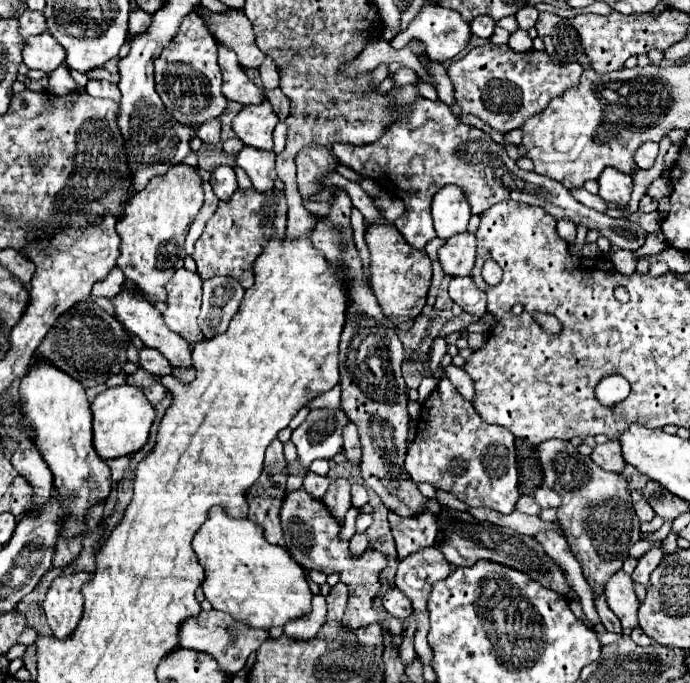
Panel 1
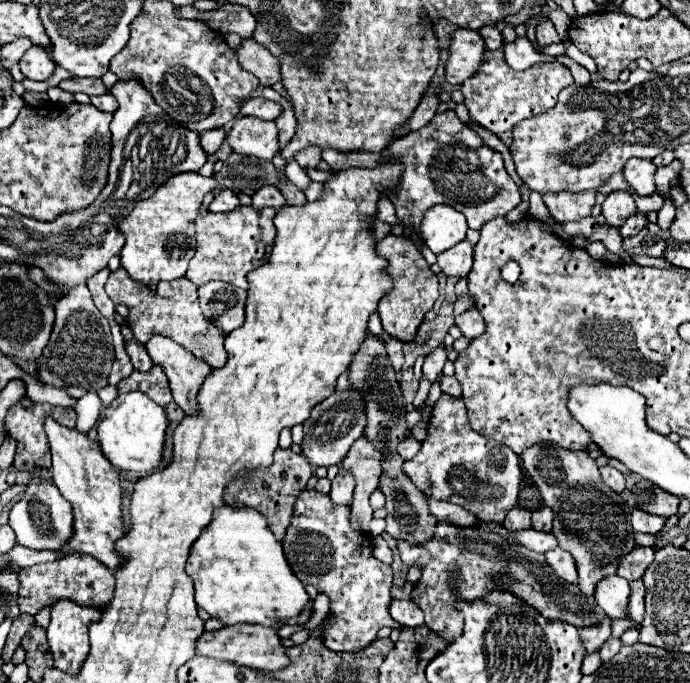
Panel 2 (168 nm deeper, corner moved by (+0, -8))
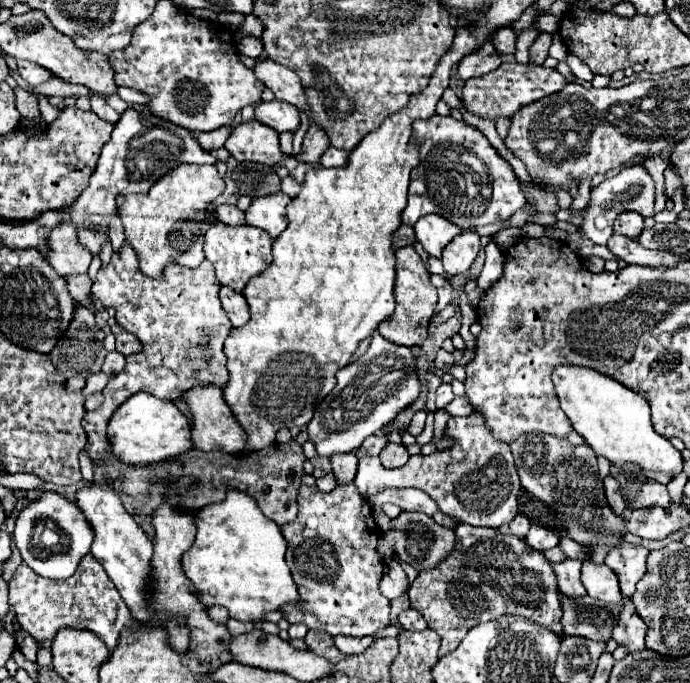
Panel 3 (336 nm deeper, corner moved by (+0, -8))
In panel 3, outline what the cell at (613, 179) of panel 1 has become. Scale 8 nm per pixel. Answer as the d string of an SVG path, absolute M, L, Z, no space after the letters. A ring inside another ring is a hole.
M622 212L614 222L614 232L624 236L638 236L644 230L644 218L638 216L638 212Z

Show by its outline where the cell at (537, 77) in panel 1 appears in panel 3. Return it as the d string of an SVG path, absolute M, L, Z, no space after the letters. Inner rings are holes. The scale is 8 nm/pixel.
M504 62L494 72L488 72L486 76L466 80L462 88L462 102L466 110L472 112L474 116L496 122L498 118L512 118L514 112L518 112L518 108L524 108L526 104L532 104L534 100L542 100L544 96L560 92L564 86L566 86L566 78L554 68L544 68L532 62L528 64Z

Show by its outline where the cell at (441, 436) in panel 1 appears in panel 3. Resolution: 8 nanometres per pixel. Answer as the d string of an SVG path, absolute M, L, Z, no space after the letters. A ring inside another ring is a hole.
M476 412L466 418L450 416L446 436L454 440L454 448L446 448L446 452L434 450L428 456L410 456L402 468L382 468L378 456L362 458L358 462L358 474L354 480L356 488L364 498L386 488L418 488L434 498L444 514L456 518L458 522L488 528L500 528L502 524L512 522L512 518L518 514L520 480L510 446L494 440L482 416Z

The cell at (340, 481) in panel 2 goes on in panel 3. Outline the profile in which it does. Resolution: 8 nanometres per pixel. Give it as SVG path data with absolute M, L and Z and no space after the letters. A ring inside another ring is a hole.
M354 452L332 456L330 462L332 462L332 474L334 474L338 486L346 486L346 484L354 482L356 468L358 468L358 458L354 456Z

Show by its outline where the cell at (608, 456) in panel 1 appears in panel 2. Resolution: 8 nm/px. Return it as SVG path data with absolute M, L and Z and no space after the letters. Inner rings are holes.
M604 466L604 468L600 468L600 472L602 472L604 482L606 482L614 492L622 494L622 490L626 488L626 486L624 486L624 476L622 476L622 472L618 472L618 470L612 468L612 466Z

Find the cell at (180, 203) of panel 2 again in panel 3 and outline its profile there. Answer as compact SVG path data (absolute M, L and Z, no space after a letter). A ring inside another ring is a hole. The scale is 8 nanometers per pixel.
M182 164L170 174L162 176L148 194L118 196L120 218L126 230L126 242L132 246L140 260L142 274L150 278L162 276L166 264L180 264L198 268L204 260L204 210L212 200L224 192L226 184L214 166Z

